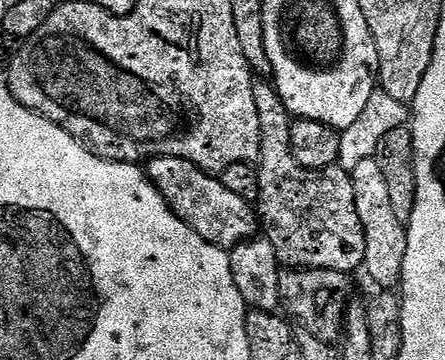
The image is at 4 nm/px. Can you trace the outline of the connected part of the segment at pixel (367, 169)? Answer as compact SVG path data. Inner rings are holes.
M375 158L359 162L350 173L354 182L354 198L358 206L358 218L366 234L366 258L363 271L377 284L380 290L392 290L399 285L402 266L406 258L406 238L408 229L405 221L394 214L390 206L390 194L386 187L386 178L382 178L382 166Z

